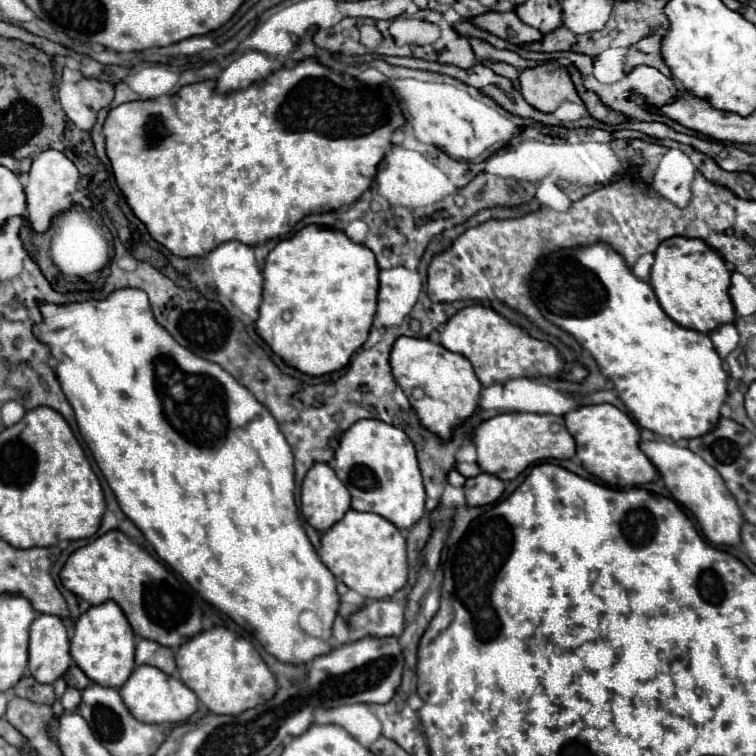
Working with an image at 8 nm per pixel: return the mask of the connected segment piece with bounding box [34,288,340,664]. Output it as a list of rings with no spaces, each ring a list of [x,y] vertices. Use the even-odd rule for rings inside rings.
[[[124,288],[112,292],[106,300],[92,300],[92,302],[78,302],[78,304],[68,304],[68,306],[56,306],[56,304],[42,304],[40,306],[44,322],[34,326],[34,336],[50,346],[52,356],[58,360],[56,376],[62,386],[62,392],[66,394],[68,402],[74,408],[76,422],[80,428],[80,434],[90,448],[94,460],[98,462],[98,468],[102,470],[108,486],[116,494],[116,500],[122,508],[122,512],[136,524],[136,528],[146,536],[146,540],[152,544],[156,550],[158,558],[164,560],[174,572],[178,572],[192,588],[198,590],[198,594],[216,606],[220,612],[224,612],[228,618],[232,618],[238,626],[244,630],[252,632],[254,638],[262,644],[262,648],[276,656],[284,664],[308,664],[316,654],[328,654],[332,650],[330,646],[330,636],[332,636],[332,624],[338,614],[340,606],[340,596],[336,594],[336,578],[332,572],[320,562],[316,550],[312,548],[302,522],[298,518],[298,508],[294,497],[295,468],[294,455],[284,434],[280,432],[276,420],[272,414],[244,388],[240,386],[228,372],[224,372],[218,364],[212,364],[204,358],[198,358],[192,354],[188,348],[180,346],[160,324],[156,324],[148,296],[142,290],[134,288]],[[310,610],[318,614],[322,620],[324,632],[320,638],[308,636],[300,626],[298,626],[298,616]]]

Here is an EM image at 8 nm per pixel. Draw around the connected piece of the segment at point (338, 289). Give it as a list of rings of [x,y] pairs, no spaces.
[[[306,226],[302,228],[296,236],[288,238],[288,240],[282,240],[276,244],[276,248],[266,256],[266,264],[264,264],[264,292],[262,292],[262,304],[260,304],[260,316],[256,320],[256,334],[270,346],[270,350],[280,356],[288,366],[300,370],[302,374],[308,374],[308,376],[324,376],[324,374],[330,374],[330,372],[338,372],[342,370],[352,354],[356,350],[362,348],[362,344],[366,342],[368,338],[368,332],[370,332],[370,326],[372,326],[372,320],[374,320],[374,314],[376,314],[376,294],[378,294],[378,266],[376,266],[376,258],[374,254],[362,246],[362,244],[356,244],[352,240],[346,238],[344,232],[340,230],[330,230],[330,228],[320,228],[320,226]]]

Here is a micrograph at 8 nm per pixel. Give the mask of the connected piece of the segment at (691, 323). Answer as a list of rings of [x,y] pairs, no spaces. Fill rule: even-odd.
[[[670,238],[664,240],[656,254],[650,276],[650,286],[656,292],[656,298],[662,310],[680,326],[710,334],[722,324],[732,324],[736,320],[734,304],[728,296],[730,272],[724,266],[724,260],[718,252],[708,248],[702,240],[692,238]]]

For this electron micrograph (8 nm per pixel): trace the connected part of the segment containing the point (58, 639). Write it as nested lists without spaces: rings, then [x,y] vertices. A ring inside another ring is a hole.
[[[42,614],[30,626],[28,674],[40,684],[54,684],[70,666],[70,642],[58,616]]]

